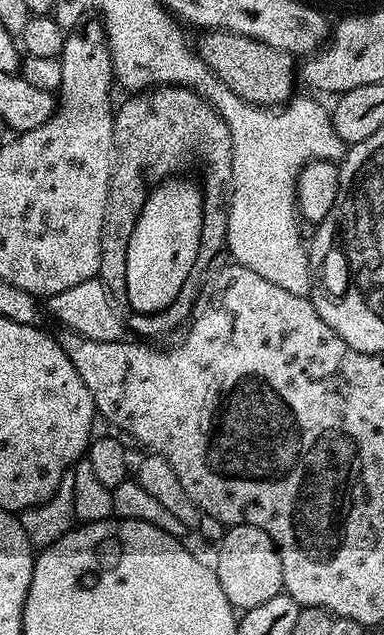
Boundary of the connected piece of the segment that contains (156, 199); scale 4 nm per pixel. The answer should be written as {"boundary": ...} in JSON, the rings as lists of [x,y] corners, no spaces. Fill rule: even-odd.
{"boundary":[[[170,178],[167,182],[162,182],[150,195],[146,198],[146,203],[140,206],[138,219],[134,222],[134,229],[128,235],[128,252],[126,259],[128,260],[128,276],[126,277],[126,292],[124,301],[131,307],[129,308],[135,314],[159,314],[160,311],[166,310],[174,302],[179,301],[183,297],[182,289],[186,286],[186,281],[190,278],[190,273],[194,270],[198,258],[202,254],[202,225],[204,224],[204,208],[202,207],[202,187],[197,181],[189,182],[186,178]]]}

